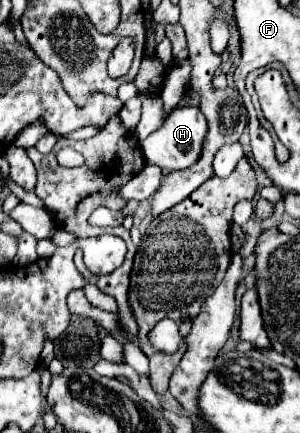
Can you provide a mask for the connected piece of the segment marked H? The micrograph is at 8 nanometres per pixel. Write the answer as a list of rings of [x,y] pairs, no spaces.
[[[181,106],[181,108],[175,108],[165,118],[165,122],[161,124],[159,130],[149,134],[141,142],[141,152],[143,152],[147,164],[157,164],[165,174],[173,172],[173,170],[183,170],[197,162],[205,134],[207,134],[207,120],[201,114],[201,110],[197,106]]]

